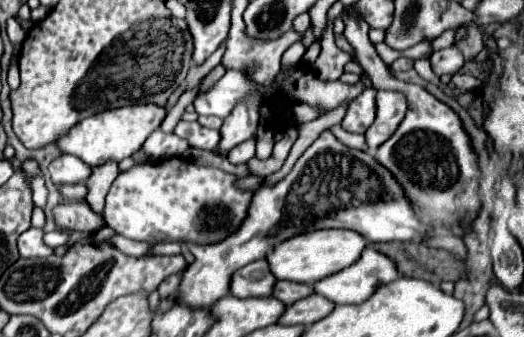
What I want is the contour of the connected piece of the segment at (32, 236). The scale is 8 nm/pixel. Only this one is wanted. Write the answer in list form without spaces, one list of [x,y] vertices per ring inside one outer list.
[[[28,228],[26,232],[20,234],[18,238],[18,252],[22,258],[42,258],[42,256],[50,256],[52,248],[48,248],[42,242],[42,230],[40,228]]]

